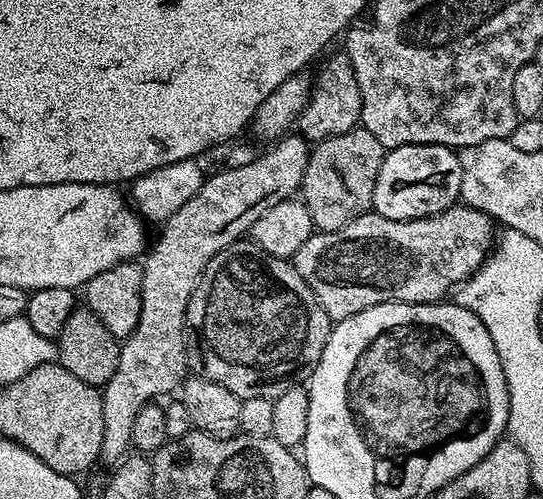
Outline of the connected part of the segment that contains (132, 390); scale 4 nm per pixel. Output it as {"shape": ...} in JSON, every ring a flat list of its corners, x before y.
{"shape":[[285,136,269,146,272,147,261,158,260,155,253,157,245,166,232,164,229,165,229,170,209,173,194,200,182,204,182,208,178,208,178,212,174,212,174,216,170,216,159,227,160,235,152,246,152,255,142,262,144,271,140,319,134,332,123,339,118,368,114,368,114,376,110,376,110,380,102,388,101,463,119,463,129,453,132,444,130,432,134,428,134,416,138,416,144,406,160,400,167,390,172,390,175,386,177,389,183,383,186,377,184,369,188,366,188,346,184,343,184,330,188,326,188,301,202,272,206,272,206,264,210,264,212,257,230,244,241,241,264,212,280,201,291,199,303,187,310,153,309,143,299,136]]}

